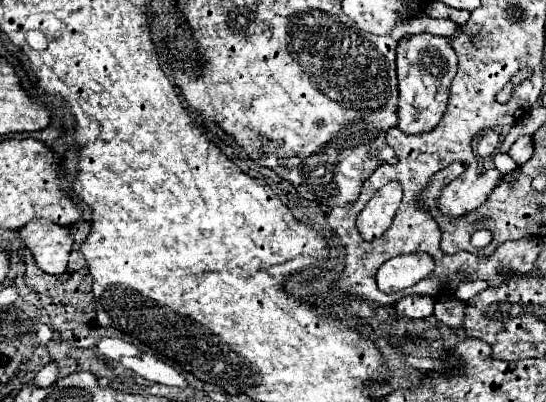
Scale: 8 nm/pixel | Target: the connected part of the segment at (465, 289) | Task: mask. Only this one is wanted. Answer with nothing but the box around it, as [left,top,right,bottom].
[455,281,489,303]

